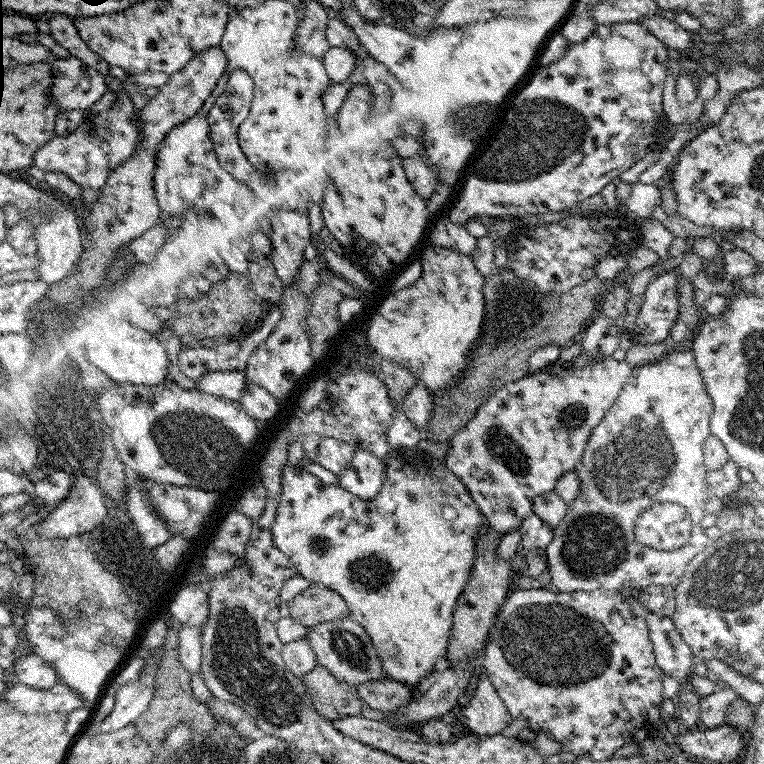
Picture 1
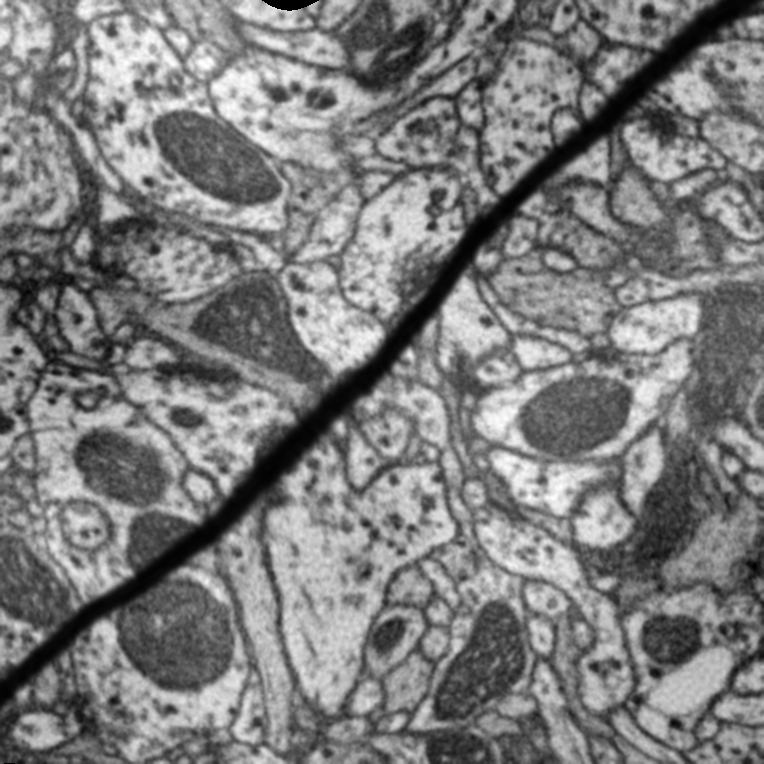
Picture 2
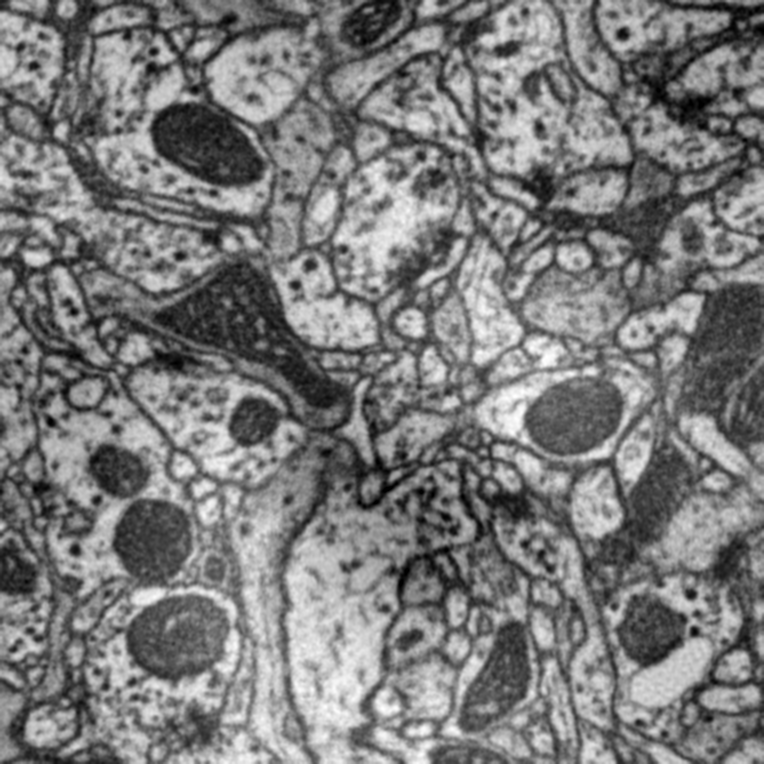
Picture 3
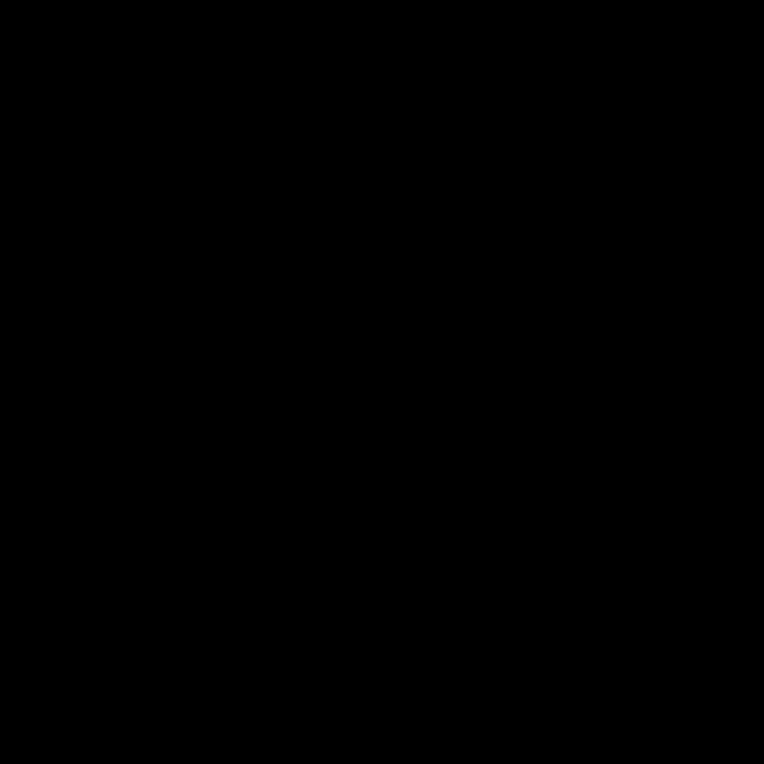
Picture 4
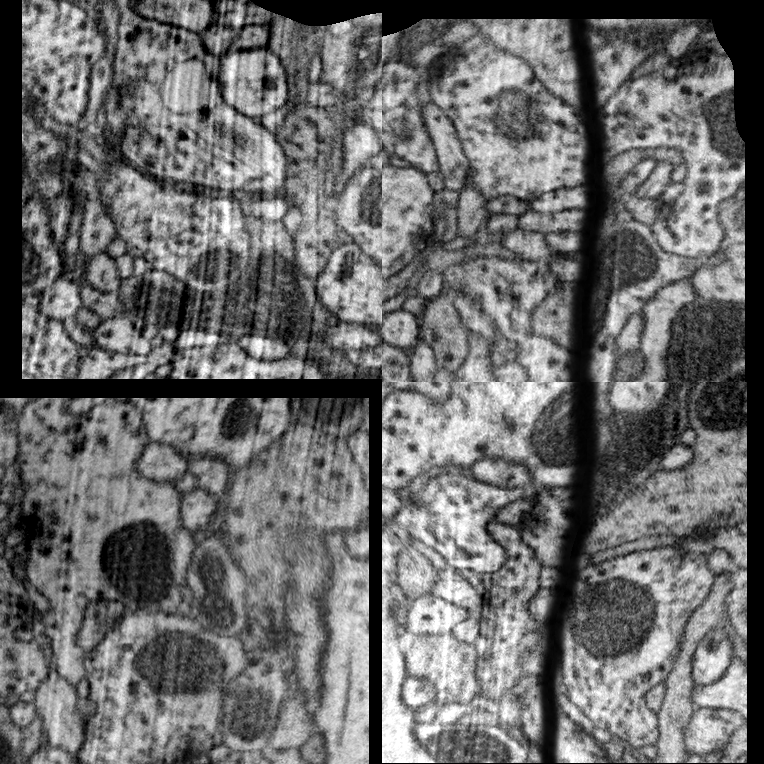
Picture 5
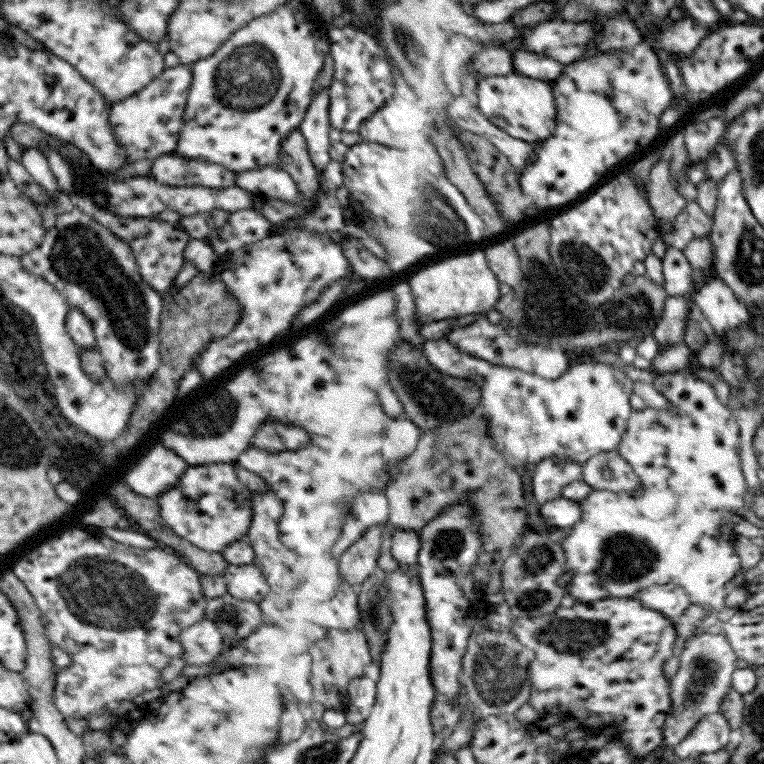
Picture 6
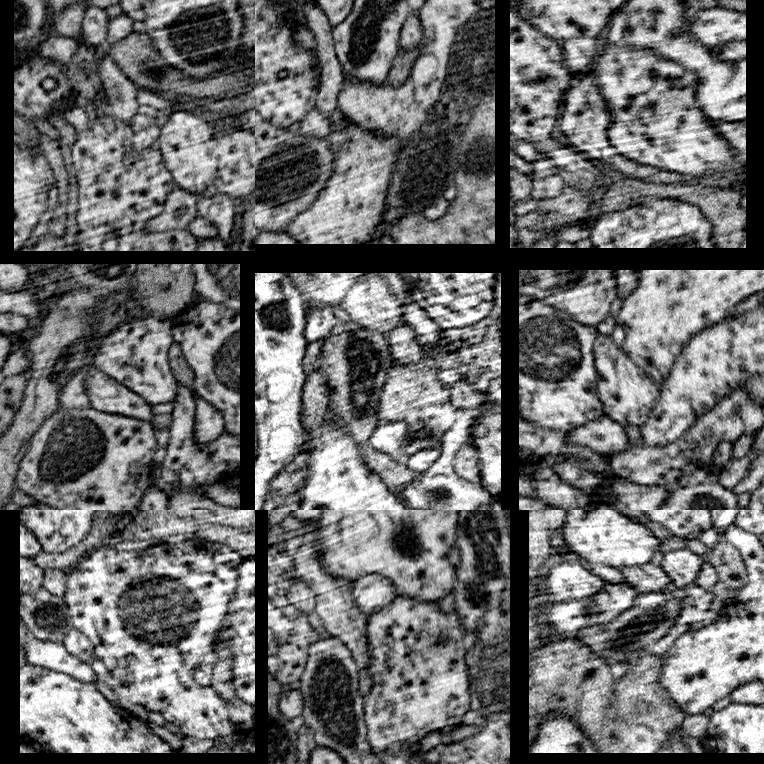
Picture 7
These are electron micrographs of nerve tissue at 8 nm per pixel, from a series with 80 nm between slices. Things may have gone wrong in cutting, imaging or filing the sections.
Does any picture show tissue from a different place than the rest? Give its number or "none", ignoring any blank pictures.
none

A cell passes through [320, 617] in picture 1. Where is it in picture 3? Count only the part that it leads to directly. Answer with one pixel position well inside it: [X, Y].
[424, 585]

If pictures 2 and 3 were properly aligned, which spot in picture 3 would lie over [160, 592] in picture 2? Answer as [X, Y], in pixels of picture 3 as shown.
[173, 607]

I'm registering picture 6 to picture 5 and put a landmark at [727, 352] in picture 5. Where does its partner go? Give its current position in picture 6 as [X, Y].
[0, 364]

